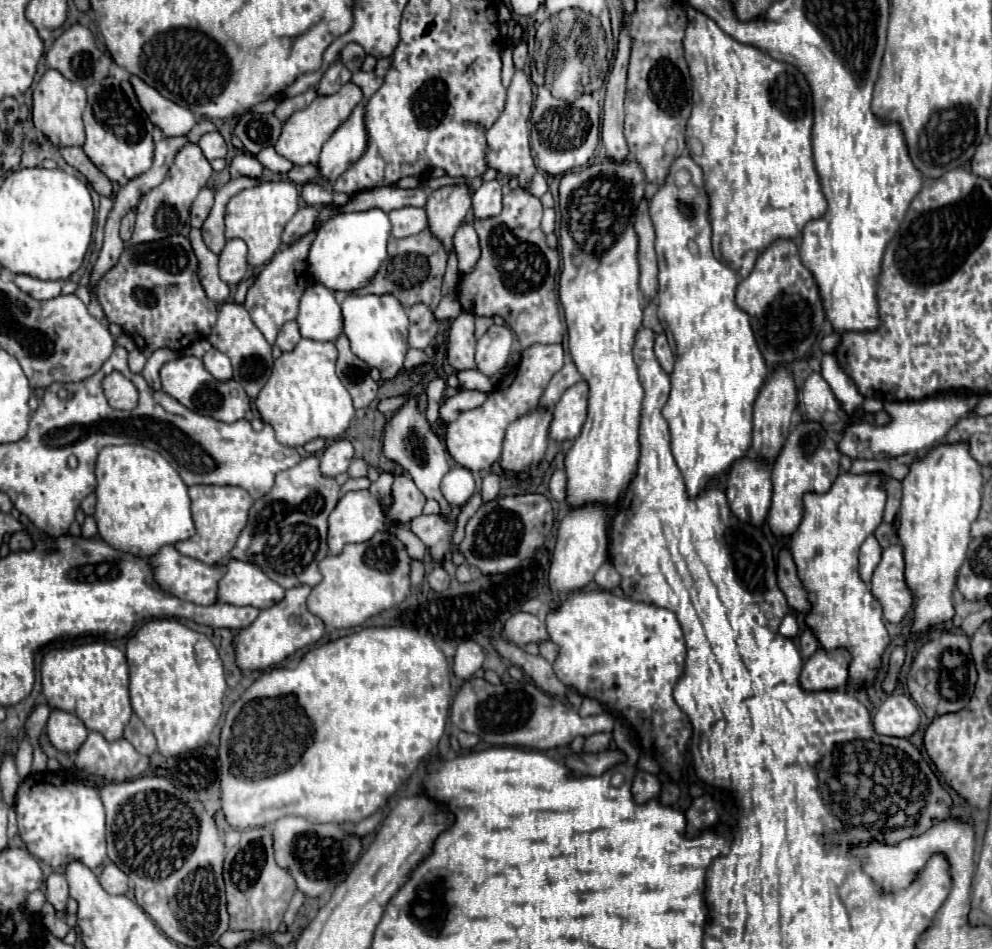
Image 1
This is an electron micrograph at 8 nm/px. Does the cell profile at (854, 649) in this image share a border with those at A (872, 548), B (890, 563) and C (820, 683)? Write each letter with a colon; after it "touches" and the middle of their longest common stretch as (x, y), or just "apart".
A: touches (857, 562)
B: touches (878, 603)
C: touches (848, 653)

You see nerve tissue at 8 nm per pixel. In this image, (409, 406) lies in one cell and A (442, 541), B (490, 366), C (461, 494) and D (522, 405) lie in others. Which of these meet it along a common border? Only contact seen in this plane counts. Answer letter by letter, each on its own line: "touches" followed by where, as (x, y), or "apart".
A: touches (443, 517)
B: apart
C: touches (440, 488)
D: touches (445, 446)

